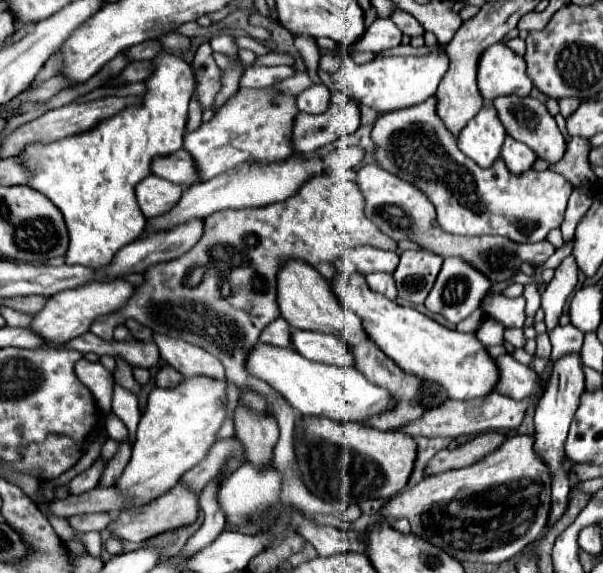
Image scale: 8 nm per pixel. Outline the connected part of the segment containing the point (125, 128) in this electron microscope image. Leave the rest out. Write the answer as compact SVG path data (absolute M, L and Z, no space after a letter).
M169 53L157 55L153 59L153 65L155 65L155 71L145 81L147 93L143 95L143 101L145 101L143 107L127 107L123 113L117 113L115 117L99 123L99 127L87 133L65 137L51 145L29 145L19 155L25 161L25 165L33 171L29 185L35 191L49 197L65 217L67 231L69 231L69 249L65 253L67 265L103 269L113 261L115 253L123 245L141 237L147 219L137 205L135 185L151 175L151 163L155 157L171 155L183 147L187 109L189 109L189 99L195 87L193 71L183 59Z

